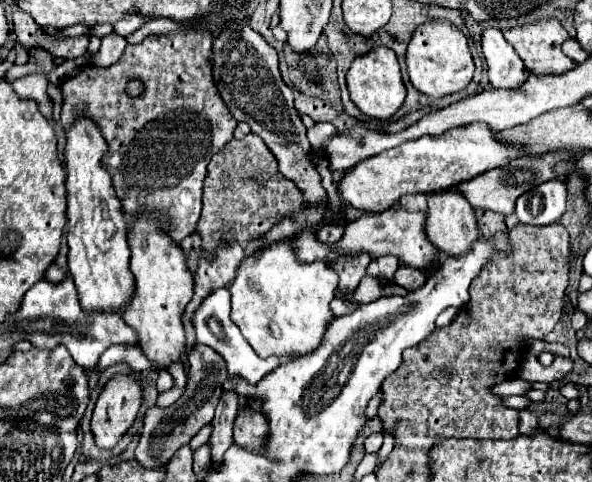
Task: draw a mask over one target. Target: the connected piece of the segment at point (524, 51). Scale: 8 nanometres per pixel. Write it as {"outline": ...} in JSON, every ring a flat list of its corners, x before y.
{"outline":[[543,20,515,30,505,30,503,36,523,58,529,74,565,74,575,66,575,62,561,52,561,44,569,34,559,20]]}

